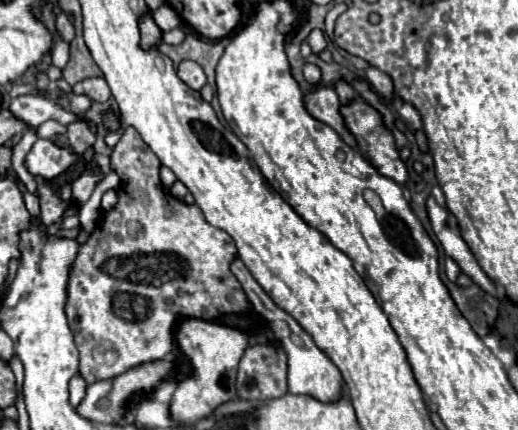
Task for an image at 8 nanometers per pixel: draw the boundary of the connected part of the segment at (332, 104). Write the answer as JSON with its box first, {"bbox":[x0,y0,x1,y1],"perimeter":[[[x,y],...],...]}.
{"bbox":[304,86,356,146],"perimeter":[[[318,86],[314,90],[304,92],[304,104],[306,104],[306,110],[310,112],[310,116],[314,116],[316,120],[334,128],[344,138],[346,144],[356,146],[354,136],[346,130],[346,126],[342,122],[340,100],[338,100],[338,94],[332,86]]]}

